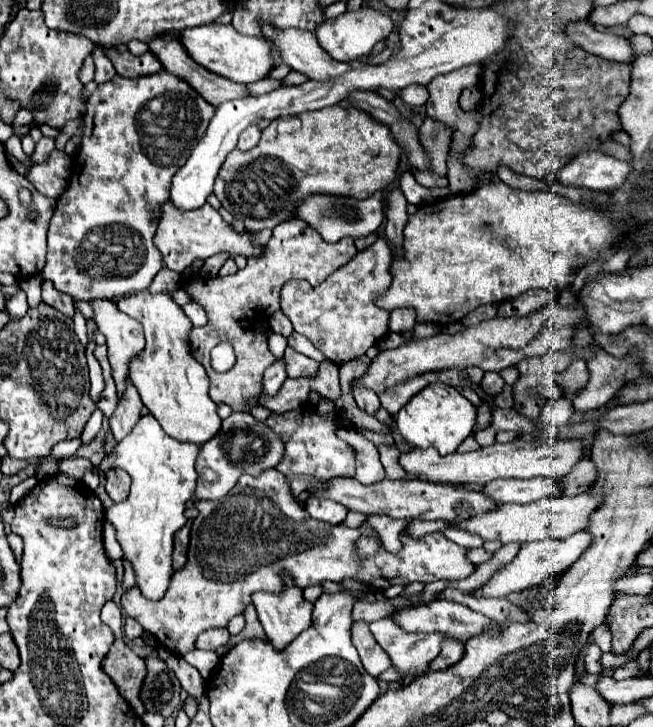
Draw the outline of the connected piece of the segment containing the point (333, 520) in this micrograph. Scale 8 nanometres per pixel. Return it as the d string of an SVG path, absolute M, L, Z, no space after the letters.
M310 498L306 502L306 510L316 520L322 520L328 524L340 524L348 514L346 506L342 506L334 500L328 500L328 498Z

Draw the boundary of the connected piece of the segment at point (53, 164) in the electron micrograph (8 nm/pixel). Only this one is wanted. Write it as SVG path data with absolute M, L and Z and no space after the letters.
M52 150L46 162L34 164L30 168L28 180L44 196L58 198L62 188L66 188L70 180L70 168L72 168L72 158L66 152Z

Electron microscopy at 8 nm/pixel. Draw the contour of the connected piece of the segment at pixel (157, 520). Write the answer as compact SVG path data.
M146 414L134 426L126 440L118 442L114 452L100 464L102 470L124 468L132 476L132 490L128 500L106 508L106 520L116 530L116 540L122 546L122 558L134 568L136 588L148 600L160 600L172 578L172 550L174 534L186 524L186 502L194 496L196 470L194 462L200 452L196 444L184 444L168 436L154 416Z

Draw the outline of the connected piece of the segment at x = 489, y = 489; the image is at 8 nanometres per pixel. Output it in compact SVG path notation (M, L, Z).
M530 478L530 480L494 480L484 488L486 496L498 504L526 504L540 498L562 496L562 486L554 478Z

